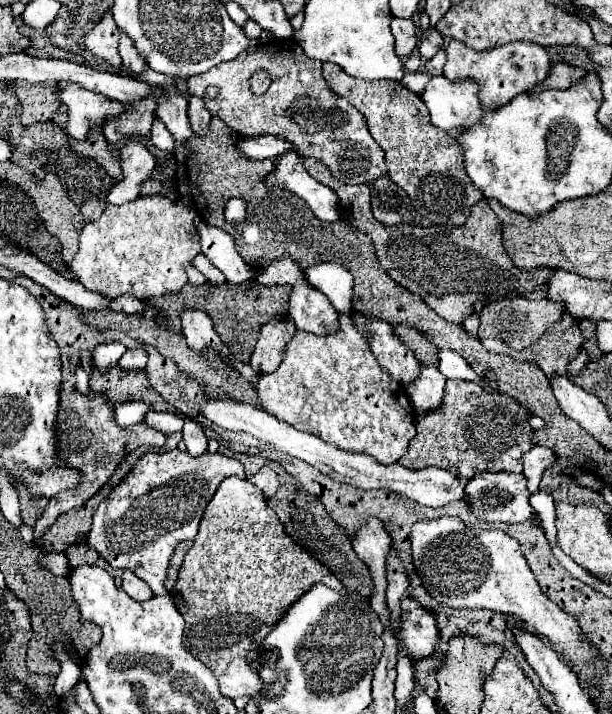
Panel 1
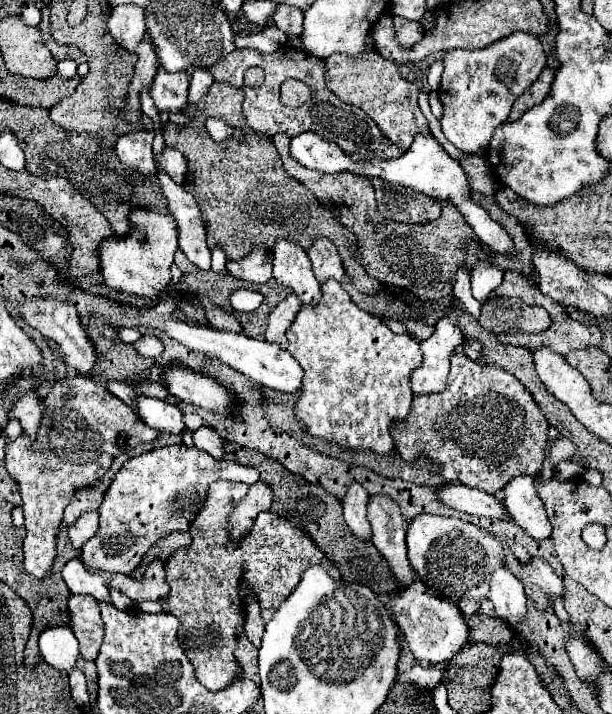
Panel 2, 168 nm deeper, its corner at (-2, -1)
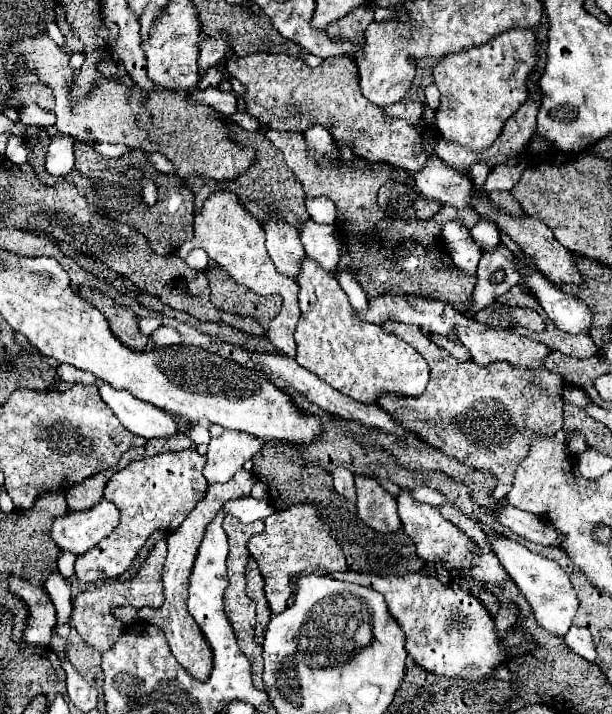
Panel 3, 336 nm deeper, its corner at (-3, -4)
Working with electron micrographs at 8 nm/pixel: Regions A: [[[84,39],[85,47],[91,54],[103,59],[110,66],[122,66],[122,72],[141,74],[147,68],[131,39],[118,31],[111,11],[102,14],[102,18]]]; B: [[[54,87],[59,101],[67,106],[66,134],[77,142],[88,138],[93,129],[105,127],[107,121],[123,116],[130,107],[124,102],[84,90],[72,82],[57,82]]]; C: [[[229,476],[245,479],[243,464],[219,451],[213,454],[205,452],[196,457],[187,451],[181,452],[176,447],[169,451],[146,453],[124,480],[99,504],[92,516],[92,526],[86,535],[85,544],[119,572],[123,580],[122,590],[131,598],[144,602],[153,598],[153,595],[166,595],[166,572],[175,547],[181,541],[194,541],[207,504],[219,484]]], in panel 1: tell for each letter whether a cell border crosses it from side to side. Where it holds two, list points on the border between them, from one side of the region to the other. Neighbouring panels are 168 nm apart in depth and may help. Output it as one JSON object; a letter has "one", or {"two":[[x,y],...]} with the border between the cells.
{"A":{"two":[[119,31],[117,36],[118,52],[122,65]]},"B":"one","C":{"two":[[119,572],[129,569],[150,587],[153,594]]}}

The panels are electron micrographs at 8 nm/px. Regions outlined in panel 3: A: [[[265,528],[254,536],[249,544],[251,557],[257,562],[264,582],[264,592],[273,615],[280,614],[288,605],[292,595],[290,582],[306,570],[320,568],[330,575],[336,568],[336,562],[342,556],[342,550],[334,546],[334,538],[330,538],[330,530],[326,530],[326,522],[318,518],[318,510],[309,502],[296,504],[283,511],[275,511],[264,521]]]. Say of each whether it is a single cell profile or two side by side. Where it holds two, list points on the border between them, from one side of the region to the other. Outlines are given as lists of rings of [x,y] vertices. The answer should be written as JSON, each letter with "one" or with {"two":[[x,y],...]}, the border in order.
{"A":"one"}

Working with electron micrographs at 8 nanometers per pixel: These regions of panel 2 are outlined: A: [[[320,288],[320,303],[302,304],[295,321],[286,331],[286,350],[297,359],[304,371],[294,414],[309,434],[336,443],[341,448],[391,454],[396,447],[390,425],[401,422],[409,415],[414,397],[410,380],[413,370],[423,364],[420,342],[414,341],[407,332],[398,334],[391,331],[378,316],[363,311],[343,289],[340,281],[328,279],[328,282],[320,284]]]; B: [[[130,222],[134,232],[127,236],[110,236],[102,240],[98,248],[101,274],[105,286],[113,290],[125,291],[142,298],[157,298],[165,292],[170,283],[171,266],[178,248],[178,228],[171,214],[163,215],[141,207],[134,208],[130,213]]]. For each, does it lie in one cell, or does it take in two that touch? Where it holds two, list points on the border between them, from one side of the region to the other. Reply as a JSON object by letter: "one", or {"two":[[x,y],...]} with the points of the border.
{"A":"one","B":"one"}

